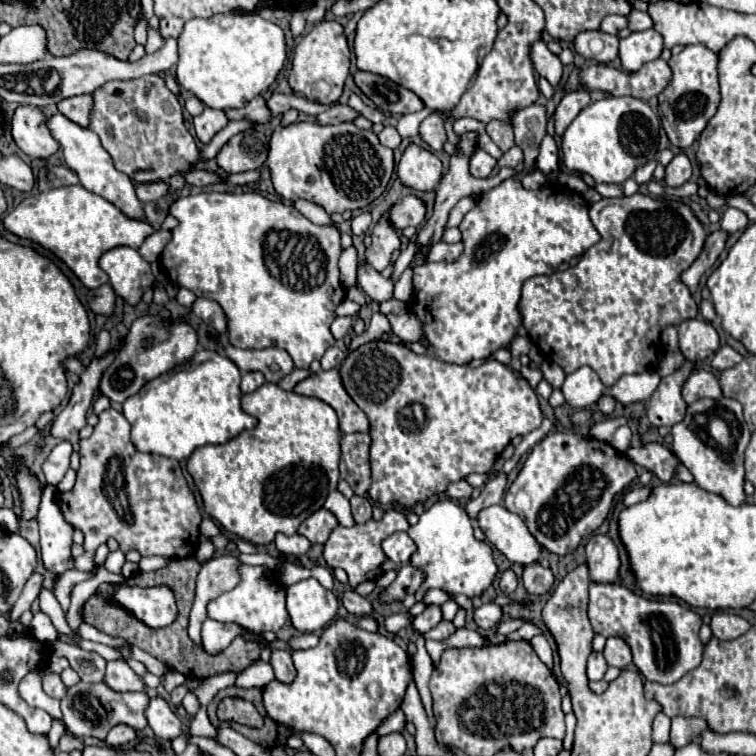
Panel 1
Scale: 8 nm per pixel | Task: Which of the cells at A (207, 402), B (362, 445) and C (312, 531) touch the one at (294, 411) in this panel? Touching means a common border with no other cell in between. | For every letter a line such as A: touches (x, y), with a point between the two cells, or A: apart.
A: touches (234, 437)
B: touches (340, 457)
C: touches (308, 517)

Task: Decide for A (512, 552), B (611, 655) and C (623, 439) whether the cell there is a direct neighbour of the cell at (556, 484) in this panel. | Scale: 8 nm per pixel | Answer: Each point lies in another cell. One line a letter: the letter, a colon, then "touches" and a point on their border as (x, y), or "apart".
A: touches (524, 524)
B: apart
C: touches (616, 448)

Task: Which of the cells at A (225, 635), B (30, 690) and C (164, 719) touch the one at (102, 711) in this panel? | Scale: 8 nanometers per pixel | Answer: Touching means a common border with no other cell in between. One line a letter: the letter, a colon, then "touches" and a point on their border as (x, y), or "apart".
A: apart
B: touches (60, 710)
C: touches (145, 713)

